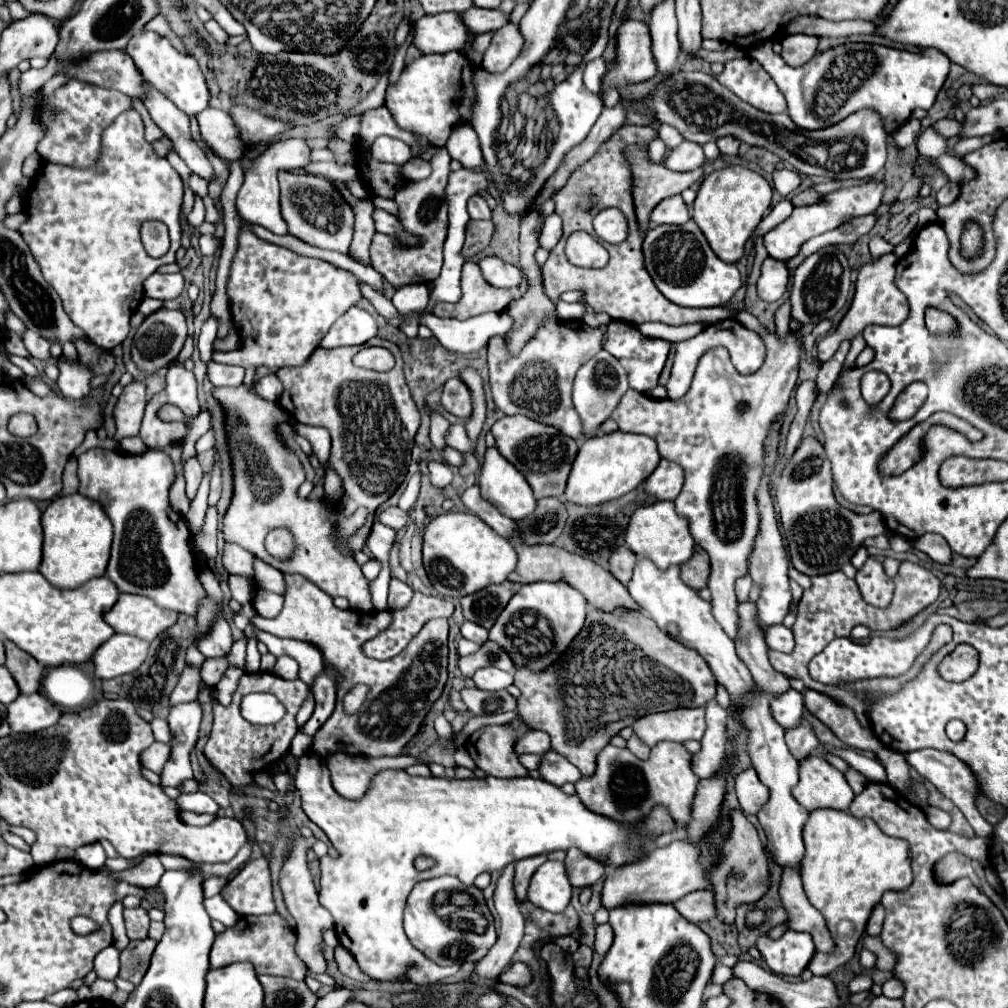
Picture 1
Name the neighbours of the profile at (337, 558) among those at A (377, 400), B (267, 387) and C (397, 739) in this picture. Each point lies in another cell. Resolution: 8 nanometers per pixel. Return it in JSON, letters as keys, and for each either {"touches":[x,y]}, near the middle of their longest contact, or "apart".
{"A":{"touches":[359,528]},"B":{"touches":[261,396]},"C":{"touches":[310,581]}}

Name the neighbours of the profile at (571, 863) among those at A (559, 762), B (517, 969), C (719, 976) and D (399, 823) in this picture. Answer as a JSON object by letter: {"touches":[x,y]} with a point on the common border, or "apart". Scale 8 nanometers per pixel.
{"A":"apart","B":"apart","C":"apart","D":{"touches":[589,855]}}

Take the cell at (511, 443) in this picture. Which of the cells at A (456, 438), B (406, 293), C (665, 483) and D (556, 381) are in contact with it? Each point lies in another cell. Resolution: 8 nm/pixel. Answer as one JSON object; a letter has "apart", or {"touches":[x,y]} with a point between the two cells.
{"A":"apart","B":"apart","C":"apart","D":{"touches":[544,423]}}

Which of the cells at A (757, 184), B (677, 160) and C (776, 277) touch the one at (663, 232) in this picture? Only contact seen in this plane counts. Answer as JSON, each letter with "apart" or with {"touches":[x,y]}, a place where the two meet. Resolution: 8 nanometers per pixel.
{"A":{"touches":[709,244]},"B":"apart","C":"apart"}

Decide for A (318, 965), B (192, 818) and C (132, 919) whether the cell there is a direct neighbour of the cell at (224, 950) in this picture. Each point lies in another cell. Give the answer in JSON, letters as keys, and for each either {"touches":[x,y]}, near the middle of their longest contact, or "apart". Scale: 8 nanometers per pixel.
{"A":{"touches":[297,954]},"B":"apart","C":"apart"}

